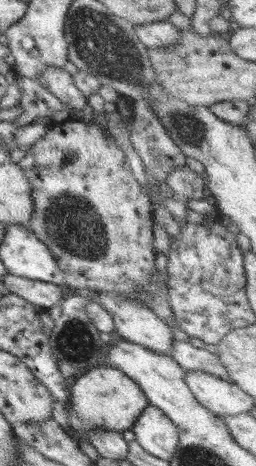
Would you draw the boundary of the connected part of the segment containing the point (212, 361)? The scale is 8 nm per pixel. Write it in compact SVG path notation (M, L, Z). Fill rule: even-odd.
M173 339L173 358L184 371L199 370L235 383L229 378L213 348L197 348L189 341Z

